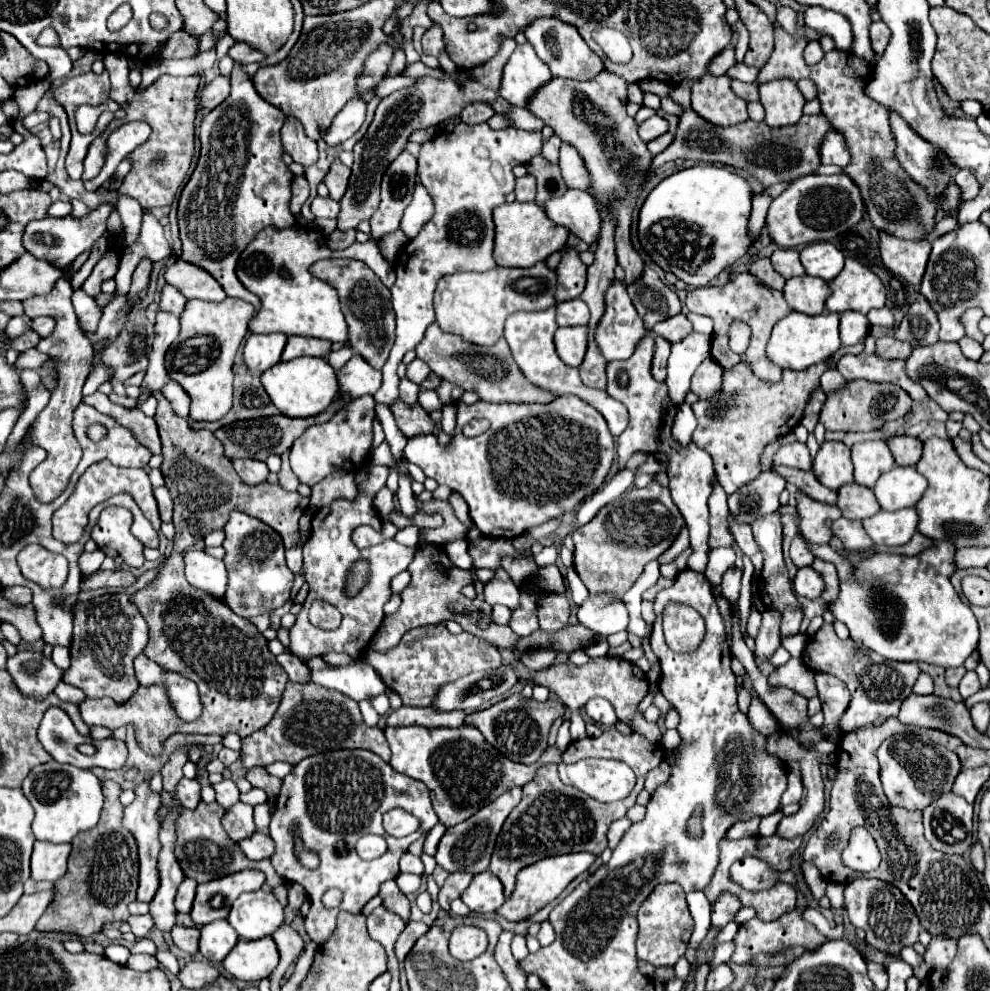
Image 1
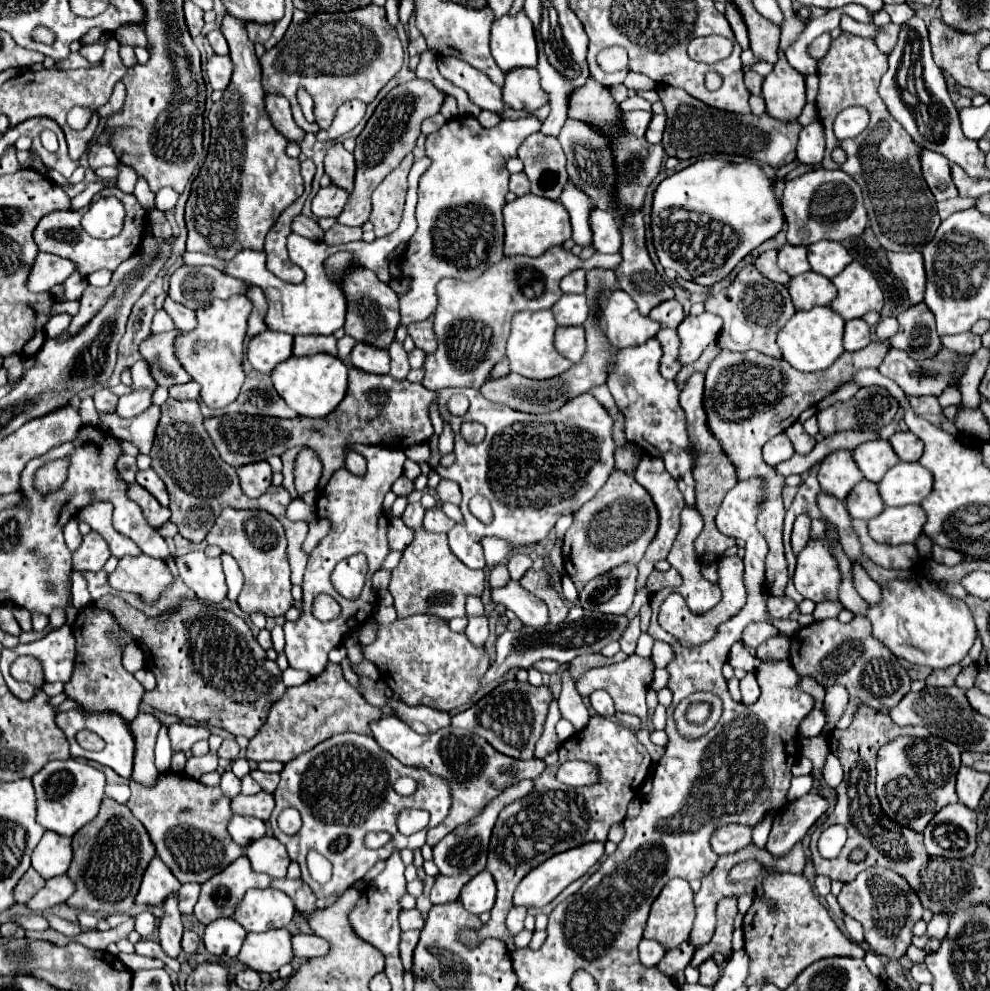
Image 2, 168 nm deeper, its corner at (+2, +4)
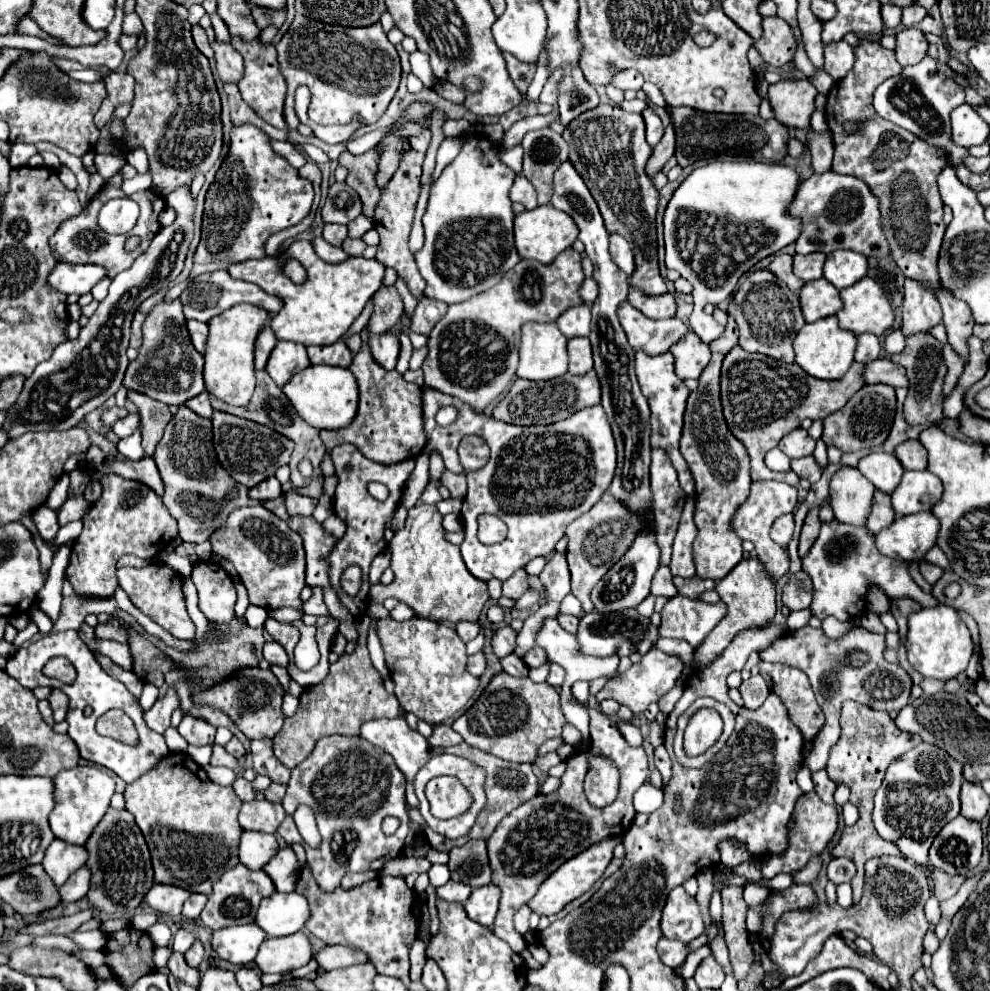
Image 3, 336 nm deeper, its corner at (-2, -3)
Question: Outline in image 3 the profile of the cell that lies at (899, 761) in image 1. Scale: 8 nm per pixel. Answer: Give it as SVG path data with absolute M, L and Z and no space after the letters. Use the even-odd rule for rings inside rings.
M922 742L914 750L902 754L888 766L884 782L874 798L872 820L878 834L898 844L898 848L916 864L930 864L928 848L932 840L946 822L960 814L962 780L962 764L934 744Z

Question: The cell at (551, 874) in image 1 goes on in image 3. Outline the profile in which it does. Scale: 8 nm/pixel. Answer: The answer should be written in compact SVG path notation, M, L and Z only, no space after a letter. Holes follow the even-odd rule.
M606 838L606 842L598 842L598 846L590 846L590 850L584 850L582 854L570 858L570 862L564 862L564 866L560 866L554 874L550 874L550 878L546 878L546 882L542 882L542 886L538 888L534 898L528 902L528 906L540 916L558 914L568 902L582 896L586 890L594 886L594 882L602 876L602 872L610 864L612 850L616 844L620 844L620 838Z

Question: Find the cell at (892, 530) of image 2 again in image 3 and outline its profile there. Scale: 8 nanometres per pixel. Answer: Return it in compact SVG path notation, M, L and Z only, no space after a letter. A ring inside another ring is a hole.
M932 512L898 516L888 528L878 532L876 548L896 560L922 560L936 544L940 522Z

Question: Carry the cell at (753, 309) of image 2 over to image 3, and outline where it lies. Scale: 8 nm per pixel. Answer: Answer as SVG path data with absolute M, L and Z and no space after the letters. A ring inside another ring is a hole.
M756 270L754 274L760 274L760 284L752 286L750 296L744 300L744 304L736 304L730 300L728 304L728 314L736 320L738 330L740 330L740 342L738 346L746 352L758 352L766 354L774 360L782 360L792 364L794 362L794 350L792 350L792 340L798 334L798 330L806 324L800 312L800 304L794 292L788 290L784 282L774 278L768 270Z

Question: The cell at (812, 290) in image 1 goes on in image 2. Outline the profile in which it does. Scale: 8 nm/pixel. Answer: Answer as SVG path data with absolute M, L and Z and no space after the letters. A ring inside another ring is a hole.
M814 271L792 277L788 291L794 307L800 311L812 309L816 305L830 305L836 297L834 283L828 277L822 277L820 273Z

